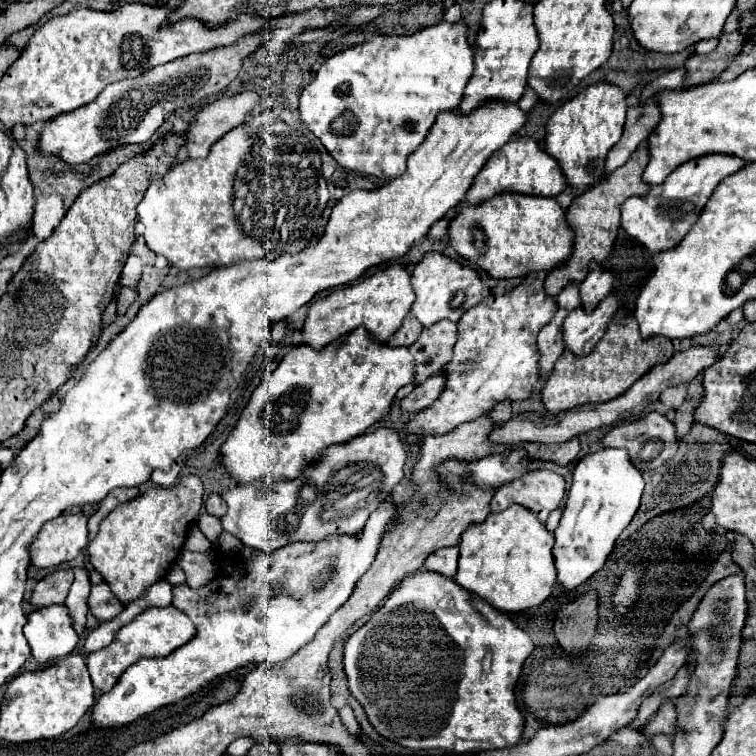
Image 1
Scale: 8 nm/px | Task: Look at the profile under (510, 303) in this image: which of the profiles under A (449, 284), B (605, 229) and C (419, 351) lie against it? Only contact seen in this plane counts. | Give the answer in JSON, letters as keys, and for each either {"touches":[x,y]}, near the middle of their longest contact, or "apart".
{"A":{"touches":[472,306]},"B":{"touches":[546,290]},"C":{"touches":[453,349]}}

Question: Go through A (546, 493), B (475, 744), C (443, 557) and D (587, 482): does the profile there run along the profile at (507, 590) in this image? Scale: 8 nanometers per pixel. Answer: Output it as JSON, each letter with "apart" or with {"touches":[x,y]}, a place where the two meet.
{"A":{"touches":[523,506]},"B":{"touches":[479,596]},"C":{"touches":[457,561]},"D":{"touches":[553,559]}}

